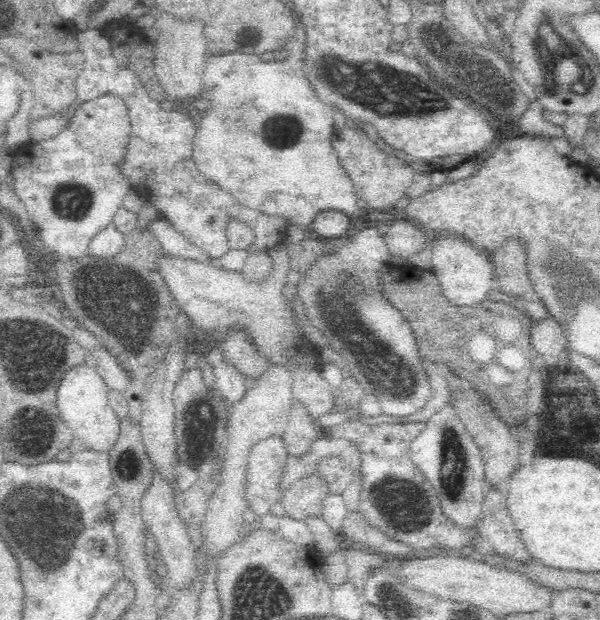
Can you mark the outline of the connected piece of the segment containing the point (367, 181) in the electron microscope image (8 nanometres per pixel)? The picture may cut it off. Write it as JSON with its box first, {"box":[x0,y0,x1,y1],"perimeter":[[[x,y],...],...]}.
{"box":[332,130,413,214],"perimeter":[[[337,130],[335,132],[337,138],[333,138],[332,142],[337,142],[341,146],[337,146],[336,152],[339,155],[338,160],[342,163],[343,169],[351,178],[353,187],[355,187],[356,195],[361,205],[365,205],[370,211],[379,214],[390,207],[400,198],[405,197],[405,190],[409,188],[409,184],[413,182],[413,172],[407,168],[407,164],[403,164],[401,160],[387,156],[383,152],[379,152],[365,134],[355,130]]]}

